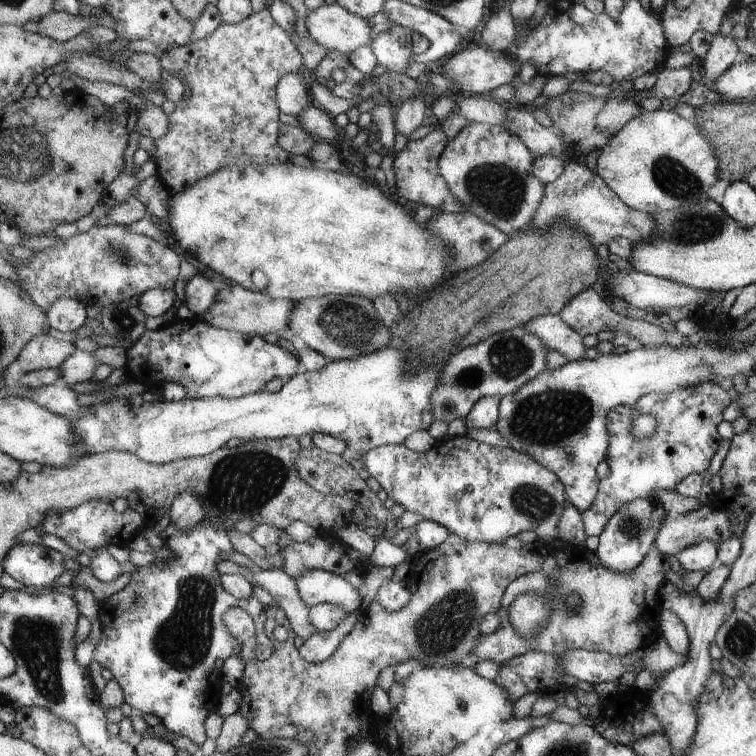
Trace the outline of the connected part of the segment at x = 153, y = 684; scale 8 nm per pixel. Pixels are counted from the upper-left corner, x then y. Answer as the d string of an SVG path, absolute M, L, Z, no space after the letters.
M205 516L190 530L180 530L170 522L161 538L171 550L172 558L136 568L124 589L99 603L97 619L101 623L102 634L94 649L94 660L102 668L110 670L122 688L125 702L135 712L142 716L155 715L169 732L185 736L201 746L208 736L204 732L204 720L208 718L206 704L210 698L222 695L221 682L214 682L217 679L214 662L216 658L228 658L228 654L243 658L242 644L226 628L225 613L230 608L243 608L254 620L264 620L266 614L262 612L265 606L257 597L240 600L222 585L222 574L217 565L228 560L234 548L228 532L216 519Z

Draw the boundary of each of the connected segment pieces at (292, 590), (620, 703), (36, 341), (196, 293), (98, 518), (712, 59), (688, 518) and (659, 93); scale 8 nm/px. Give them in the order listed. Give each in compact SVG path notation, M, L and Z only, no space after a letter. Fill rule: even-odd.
M255 566L251 583L272 595L287 616L286 625L292 628L295 634L307 639L318 632L310 621L309 606L300 598L296 582L289 574L278 568L262 570Z
M633 686L627 691L617 692L611 697L606 697L602 700L600 714L592 728L597 729L606 740L624 746L632 746L632 743L636 742L638 738L650 738L656 732L665 734L662 722L658 720L658 716L654 714L652 706L650 706L650 693L650 690L640 690Z
M48 333L34 336L18 355L24 373L42 369L58 369L69 356L77 351L72 339L55 339Z
M197 273L188 279L185 287L185 305L193 312L196 318L202 316L204 310L213 306L216 294L221 290L219 283Z
M90 500L84 502L76 508L62 510L62 512L50 512L46 514L46 519L41 527L28 529L18 536L18 543L38 544L42 532L54 534L57 538L63 540L68 546L74 548L78 554L92 552L94 549L106 548L106 546L127 546L138 536L138 528L124 530L124 512L117 512L112 503L108 500ZM120 536L120 538L118 538Z
M716 33L713 35L710 48L703 56L704 74L703 81L708 86L716 82L736 60L739 59L739 48L732 35L722 35Z
M704 505L683 515L669 514L658 530L655 547L666 556L678 554L684 548L710 540L715 545L732 536L732 521L726 512Z
M688 67L681 69L660 68L657 71L656 84L644 96L655 98L680 98L692 84L692 72Z

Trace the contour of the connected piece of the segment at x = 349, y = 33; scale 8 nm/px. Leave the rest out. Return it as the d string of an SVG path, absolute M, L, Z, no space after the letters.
M336 2L308 10L305 24L310 38L326 52L338 50L349 55L358 46L370 45L375 37L365 18L348 12Z

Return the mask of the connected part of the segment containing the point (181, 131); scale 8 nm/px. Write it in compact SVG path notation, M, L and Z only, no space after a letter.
M269 9L262 10L259 13L252 13L246 20L238 22L238 24L228 24L222 22L212 34L206 36L206 38L200 38L196 42L189 43L183 47L173 47L170 49L162 58L161 65L163 70L169 72L169 74L179 78L184 84L184 86L190 88L190 96L180 100L176 103L176 108L174 111L168 115L168 124L170 124L168 132L160 138L156 138L154 141L154 152L155 156L149 154L150 160L153 160L156 164L157 175L160 177L160 180L165 184L172 196L174 194L180 194L182 190L186 191L188 184L194 184L198 182L200 178L204 176L210 176L226 166L250 166L250 164L282 164L282 162L288 163L288 157L291 156L289 152L286 152L286 149L283 149L281 145L278 144L278 136L280 135L281 122L278 118L280 114L276 96L274 96L274 86L278 84L278 80L290 72L300 72L302 68L302 54L301 51L297 48L297 45L294 44L292 37L273 19L273 16L270 14Z

